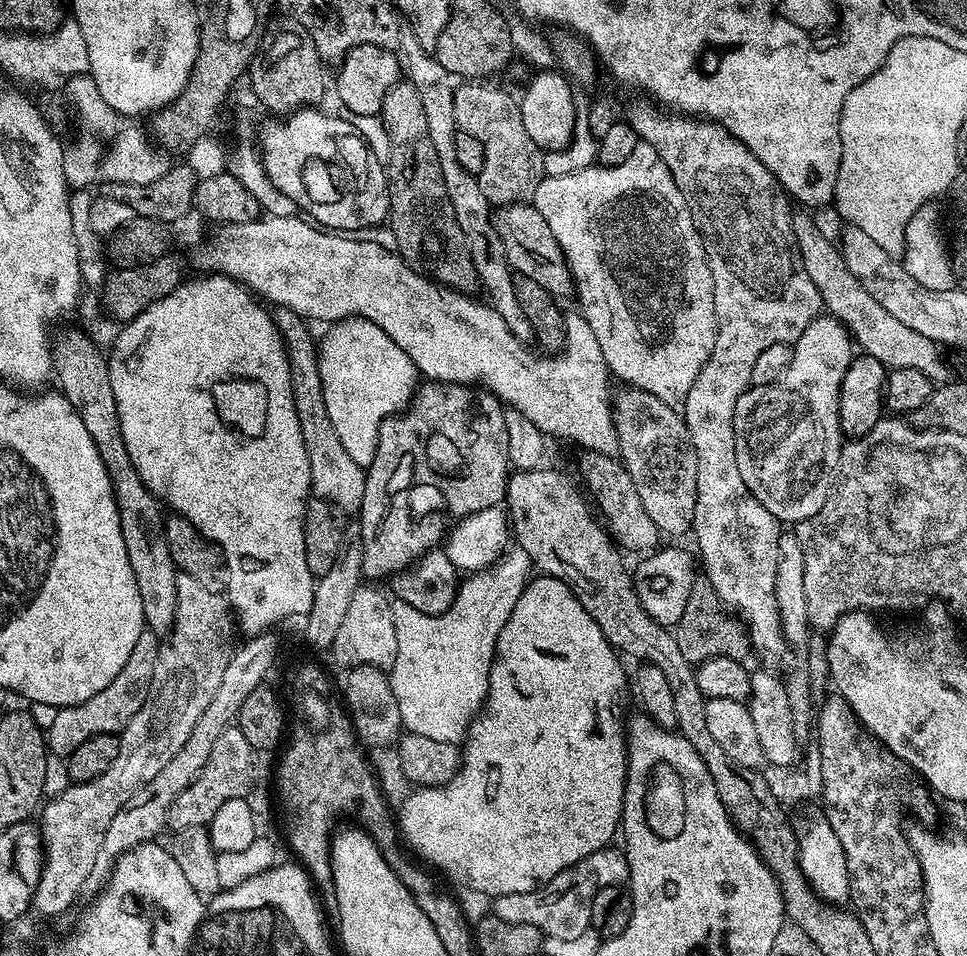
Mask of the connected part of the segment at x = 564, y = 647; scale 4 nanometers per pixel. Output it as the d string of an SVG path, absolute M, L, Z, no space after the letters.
M540 574L537 577L537 580L536 577L529 579L522 598L518 598L510 618L502 626L496 643L496 657L492 660L492 669L488 675L488 698L463 741L462 763L455 778L442 788L417 787L405 798L400 812L398 808L398 828L403 839L412 843L411 851L421 852L434 867L457 876L462 883L469 884L474 891L481 892L482 895L488 896L487 898L526 894L550 882L554 874L574 866L574 862L586 858L586 854L594 854L594 850L609 847L615 841L612 840L615 836L617 839L624 815L624 787L628 781L628 741L625 721L620 721L616 707L620 704L624 687L627 684L629 687L629 677L628 680L624 677L624 668L620 665L621 657L617 649L612 647L606 634L602 634L598 622L594 622L594 618L586 614L572 587L553 576Z

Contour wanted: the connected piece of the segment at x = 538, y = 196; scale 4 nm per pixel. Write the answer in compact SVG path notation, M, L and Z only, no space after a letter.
M648 150L645 156L639 151L627 158L620 166L606 168L601 166L591 166L578 171L575 174L552 177L545 175L537 192L534 194L531 203L535 204L538 214L546 218L550 230L556 239L556 248L564 254L564 264L572 271L574 287L576 290L576 300L579 301L580 310L586 320L590 322L591 329L594 330L595 337L605 355L605 362L608 363L608 371L613 377L618 376L625 380L625 385L633 389L649 392L654 398L658 398L666 404L673 406L683 405L686 394L690 394L690 386L698 378L702 366L710 358L714 350L716 341L716 315L714 314L714 278L708 265L708 255L704 249L704 243L700 237L700 231L694 226L692 221L692 211L688 209L688 204L684 200L684 195L678 190L666 162L658 153Z

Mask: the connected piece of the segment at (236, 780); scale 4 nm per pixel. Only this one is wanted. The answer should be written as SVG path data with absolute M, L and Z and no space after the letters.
M229 726L222 730L218 742L214 742L214 750L206 762L206 766L201 770L199 778L190 785L168 808L167 827L173 833L186 830L190 826L203 828L208 825L218 814L222 802L230 802L230 798L245 798L248 791L256 784L256 759L258 753L256 749L246 742L246 734L238 726Z

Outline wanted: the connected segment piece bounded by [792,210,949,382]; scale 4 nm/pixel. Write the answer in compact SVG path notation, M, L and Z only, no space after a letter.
M795 211L792 215L792 225L806 274L813 279L823 307L844 324L849 335L859 347L860 344L864 347L861 349L867 355L878 358L888 370L893 368L922 370L922 374L926 374L933 382L944 382L949 379L944 356L940 353L943 352L941 345L926 338L926 334L919 334L918 330L899 322L894 314L883 309L882 304L871 297L870 292L846 266L843 251L835 241L825 239L818 229L815 217L809 211Z

